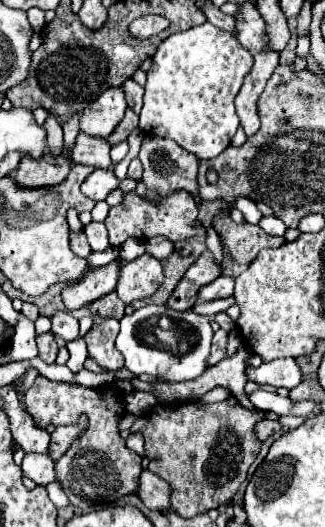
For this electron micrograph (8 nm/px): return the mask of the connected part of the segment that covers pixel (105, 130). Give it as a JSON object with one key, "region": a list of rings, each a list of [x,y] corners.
{"region":[[[121,87],[107,89],[99,99],[95,99],[85,107],[79,121],[81,131],[87,135],[107,139],[123,119],[125,109],[127,109],[127,101],[123,97]]]}

